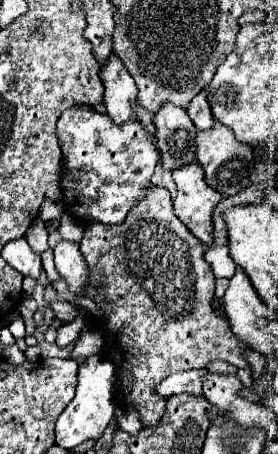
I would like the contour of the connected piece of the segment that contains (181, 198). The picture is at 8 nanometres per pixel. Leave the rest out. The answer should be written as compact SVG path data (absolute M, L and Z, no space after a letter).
M199 163L175 169L173 179L177 183L177 197L173 201L175 215L203 245L209 245L213 241L211 215L221 201L221 195L205 183L203 167Z

